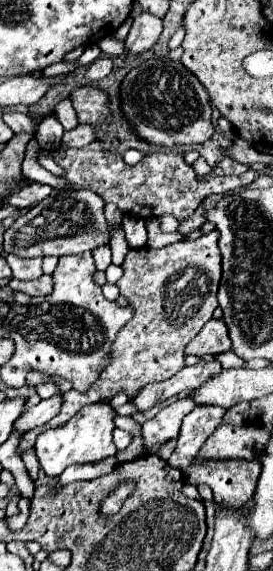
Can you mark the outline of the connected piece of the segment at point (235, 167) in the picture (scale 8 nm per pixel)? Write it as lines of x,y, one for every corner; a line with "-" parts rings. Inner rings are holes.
225,157
217,167
213,169
213,171
206,175
206,176
197,176
199,181
208,180
210,177
213,176
229,176
229,175
240,175
248,170
248,165
241,164
236,160
-
220,173
220,175
219,175

